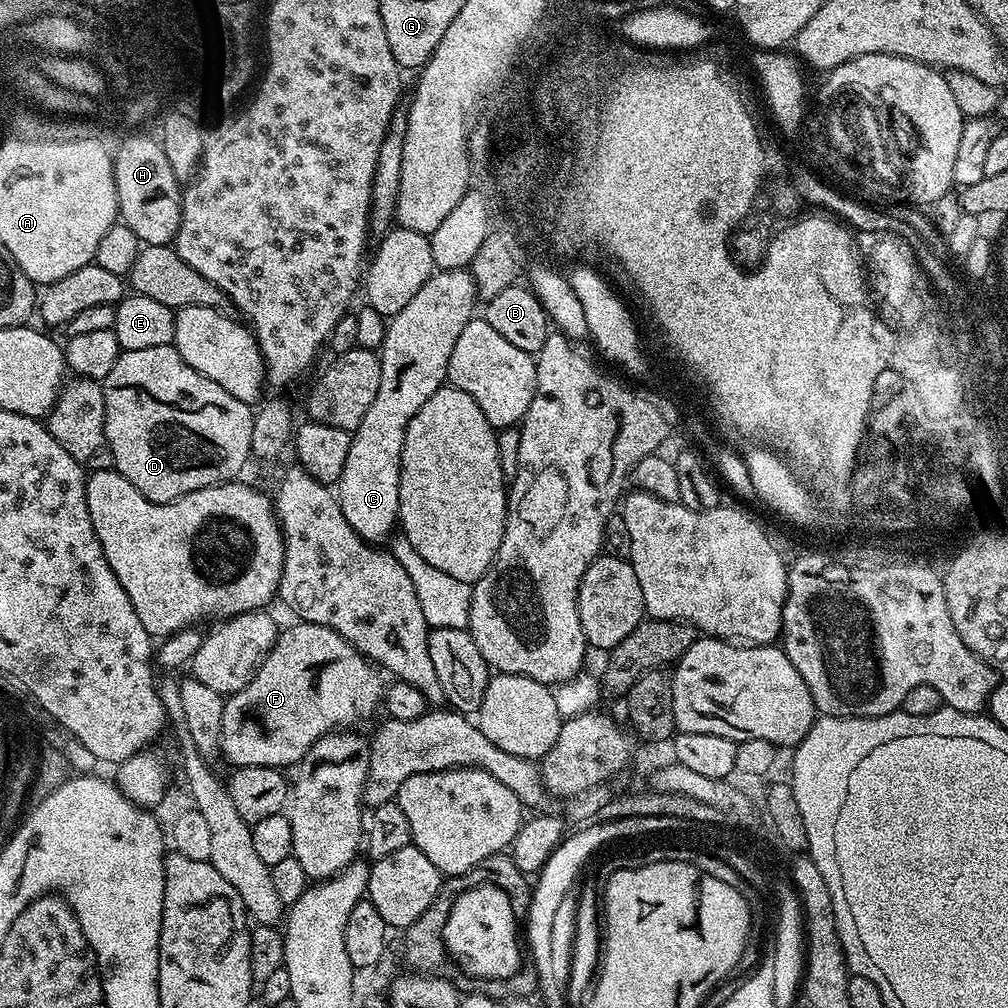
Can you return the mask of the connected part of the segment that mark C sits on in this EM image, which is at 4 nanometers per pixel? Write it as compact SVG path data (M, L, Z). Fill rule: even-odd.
M462 268L445 272L436 270L426 282L426 286L422 286L422 290L414 294L411 302L387 321L388 329L378 349L378 394L374 394L374 402L370 402L362 422L358 422L356 431L352 433L350 454L346 454L346 466L342 466L342 474L338 481L338 499L346 522L350 522L356 533L370 544L379 545L384 542L380 540L387 541L393 535L392 527L397 527L400 514L400 463L406 426L410 426L410 418L414 418L414 414L422 410L430 394L445 387L454 342L458 342L458 334L462 334L464 327L474 319L475 312L472 311L475 310L476 304L478 308L476 283L471 271Z

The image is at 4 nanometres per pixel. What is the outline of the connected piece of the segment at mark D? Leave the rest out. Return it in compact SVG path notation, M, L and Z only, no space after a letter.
M172 344L150 346L147 350L121 351L118 362L114 362L114 370L110 370L110 374L106 374L102 387L104 389L104 409L106 410L104 442L107 455L112 455L111 467L120 472L122 478L130 481L150 502L169 504L194 490L202 490L215 484L227 484L235 481L239 477L236 475L240 471L242 473L245 471L250 454L253 409L249 405L238 402L238 398L234 398L234 394L222 390L222 386L218 386L218 382L210 382L210 378L206 378L206 374L198 374L198 370L194 370L194 366L187 364L182 358L182 354L178 354L178 350Z

